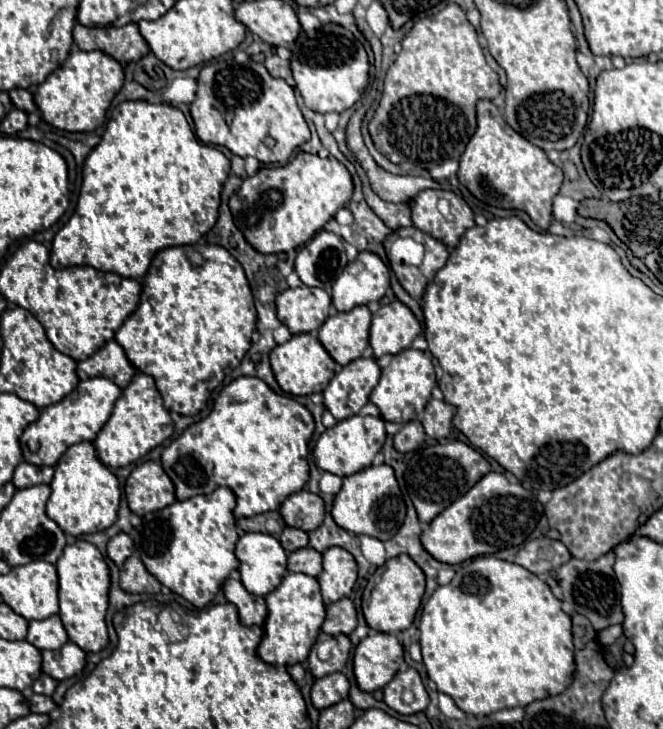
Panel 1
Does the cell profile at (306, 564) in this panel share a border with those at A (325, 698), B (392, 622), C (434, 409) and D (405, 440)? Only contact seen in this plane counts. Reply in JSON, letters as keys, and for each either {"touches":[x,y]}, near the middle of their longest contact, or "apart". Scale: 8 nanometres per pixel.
{"A":"apart","B":"apart","C":"apart","D":"apart"}

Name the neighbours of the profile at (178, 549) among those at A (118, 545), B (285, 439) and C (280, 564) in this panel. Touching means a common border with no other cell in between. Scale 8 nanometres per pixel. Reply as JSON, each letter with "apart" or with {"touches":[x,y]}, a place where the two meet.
{"A":{"touches":[133,544]},"B":{"touches":[213,491]},"C":{"touches":[234,550]}}

